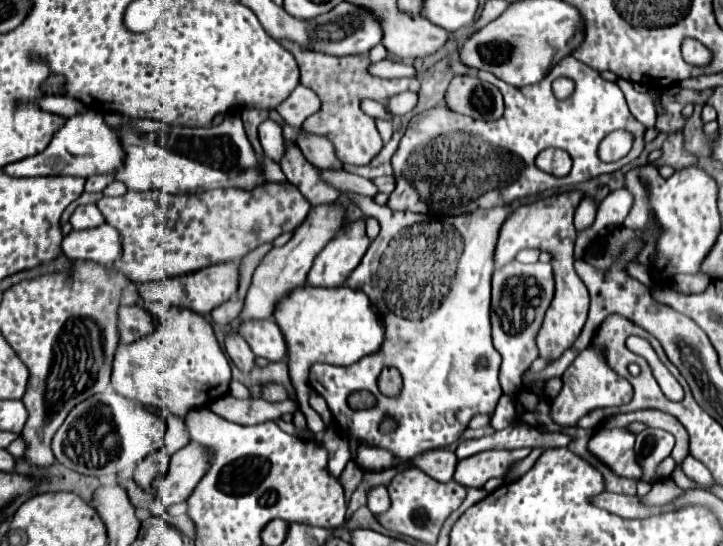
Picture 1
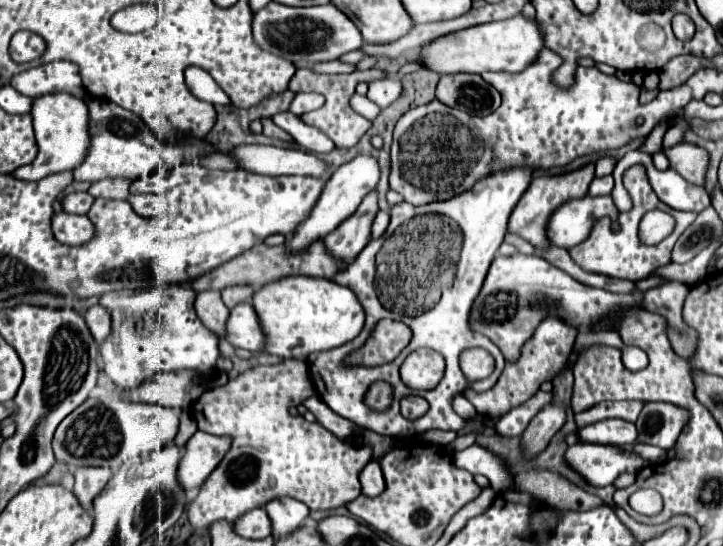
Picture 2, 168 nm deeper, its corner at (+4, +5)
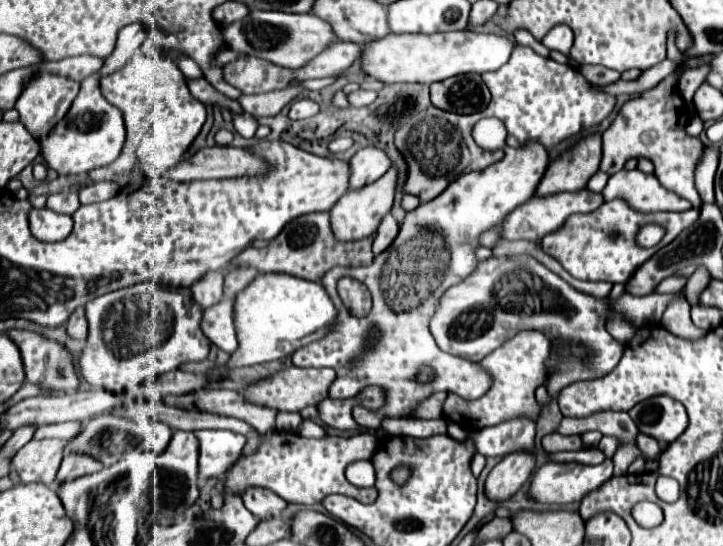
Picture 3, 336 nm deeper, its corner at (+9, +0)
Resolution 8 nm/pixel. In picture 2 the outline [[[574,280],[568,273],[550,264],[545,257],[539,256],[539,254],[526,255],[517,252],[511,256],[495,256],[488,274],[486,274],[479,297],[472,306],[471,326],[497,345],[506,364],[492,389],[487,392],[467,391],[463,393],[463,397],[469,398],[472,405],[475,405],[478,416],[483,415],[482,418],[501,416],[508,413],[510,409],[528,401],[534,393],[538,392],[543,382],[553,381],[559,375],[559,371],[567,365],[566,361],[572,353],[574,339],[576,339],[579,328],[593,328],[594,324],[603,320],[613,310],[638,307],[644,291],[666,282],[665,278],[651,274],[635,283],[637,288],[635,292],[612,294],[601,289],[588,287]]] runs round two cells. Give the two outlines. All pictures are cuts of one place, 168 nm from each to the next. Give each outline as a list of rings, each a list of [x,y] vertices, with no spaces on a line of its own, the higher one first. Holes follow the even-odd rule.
[[[517,252],[511,256],[497,255],[492,261],[486,279],[480,291],[479,297],[475,300],[471,311],[471,326],[490,338],[502,352],[505,362],[514,362],[520,358],[525,342],[530,340],[538,328],[538,324],[548,315],[559,314],[563,319],[576,328],[593,328],[600,320],[603,320],[613,310],[638,307],[644,291],[652,289],[666,282],[665,278],[651,274],[640,281],[637,281],[635,292],[631,294],[612,294],[601,289],[588,287],[583,283],[574,281],[568,273],[558,269],[555,265],[546,261],[545,257],[539,254],[523,254]]]
[[[559,314],[546,316],[538,324],[532,338],[525,342],[520,358],[505,364],[500,378],[492,389],[487,392],[467,391],[463,393],[463,397],[469,398],[472,405],[475,405],[478,416],[483,415],[482,418],[508,413],[510,409],[528,401],[534,393],[538,392],[543,382],[551,382],[559,375],[559,371],[567,365],[566,361],[572,353],[578,330],[579,328],[568,323],[568,320],[563,319]]]

